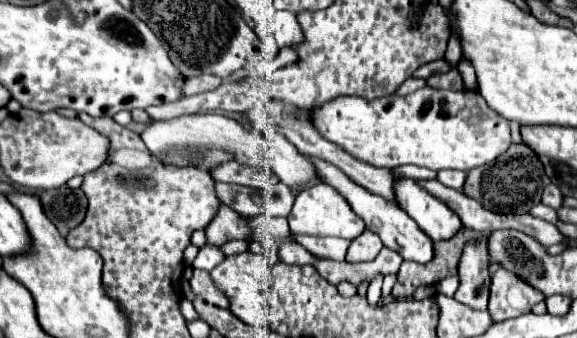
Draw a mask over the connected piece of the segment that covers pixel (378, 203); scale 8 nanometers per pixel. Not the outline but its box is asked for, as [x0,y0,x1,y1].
[310,158,434,264]

